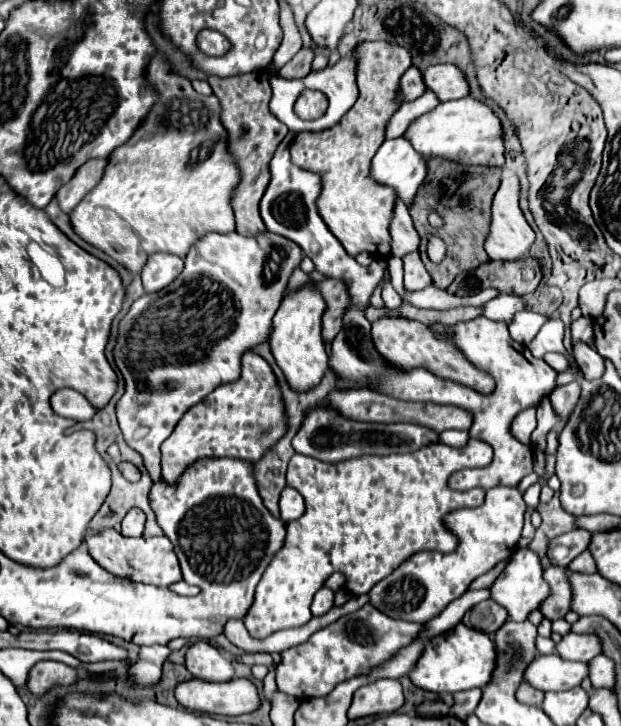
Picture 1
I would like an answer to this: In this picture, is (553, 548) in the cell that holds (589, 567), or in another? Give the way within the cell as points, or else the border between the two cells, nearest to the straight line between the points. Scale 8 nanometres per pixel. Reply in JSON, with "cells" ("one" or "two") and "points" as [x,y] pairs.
{"cells":"two","points":[[568,568],[568,566],[571,564],[571,561],[574,561],[581,553],[583,553],[583,551],[588,550]]}

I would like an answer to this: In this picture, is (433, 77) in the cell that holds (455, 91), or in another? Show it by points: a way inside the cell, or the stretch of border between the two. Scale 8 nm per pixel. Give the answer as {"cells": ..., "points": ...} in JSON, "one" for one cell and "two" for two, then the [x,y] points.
{"cells":"one","points":[[444,84]]}

